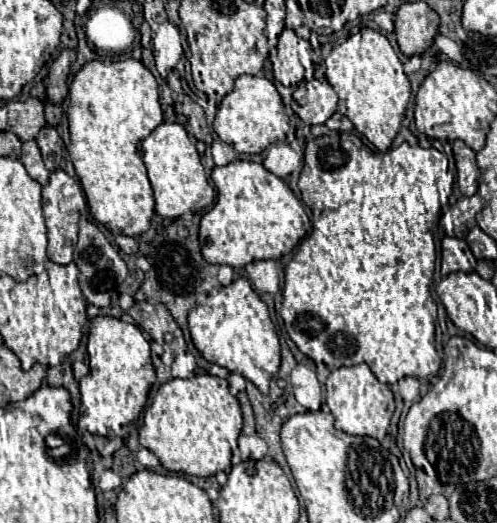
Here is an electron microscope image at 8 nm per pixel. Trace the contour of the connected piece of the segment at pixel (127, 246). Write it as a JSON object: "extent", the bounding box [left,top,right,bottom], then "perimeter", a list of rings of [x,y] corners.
{"extent":[115,235,137,255],"perimeter":[[[117,235],[117,237],[115,237],[115,243],[117,243],[117,247],[119,247],[123,253],[127,253],[127,255],[137,253],[137,239],[135,239],[135,237]]]}

